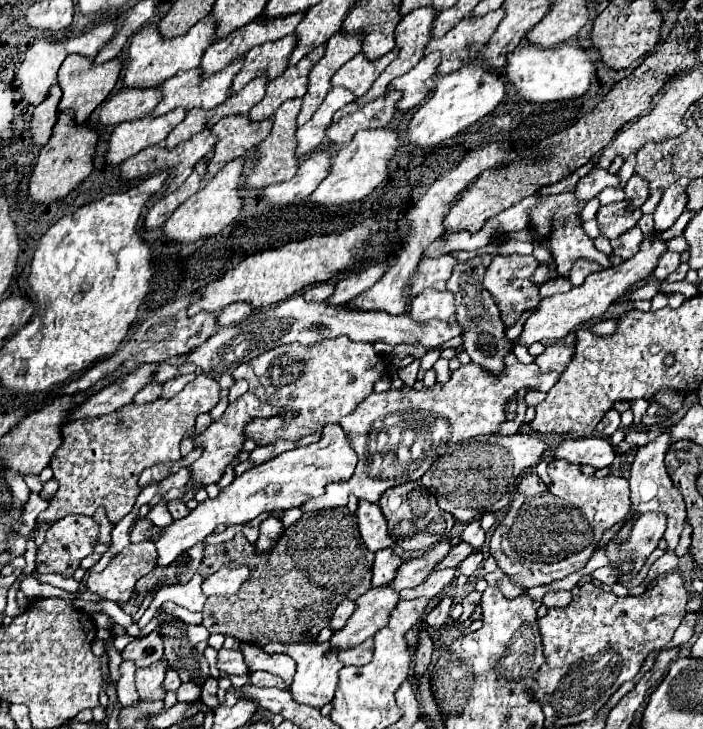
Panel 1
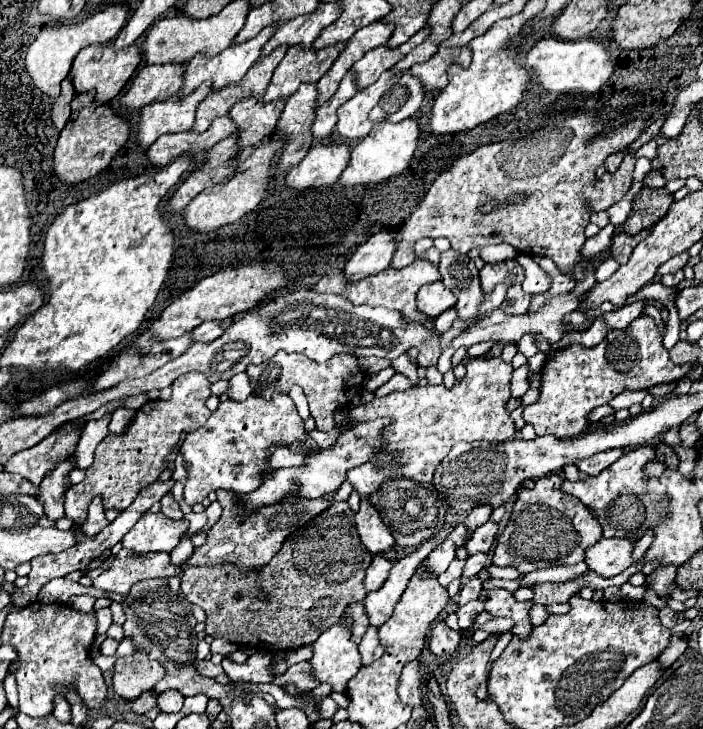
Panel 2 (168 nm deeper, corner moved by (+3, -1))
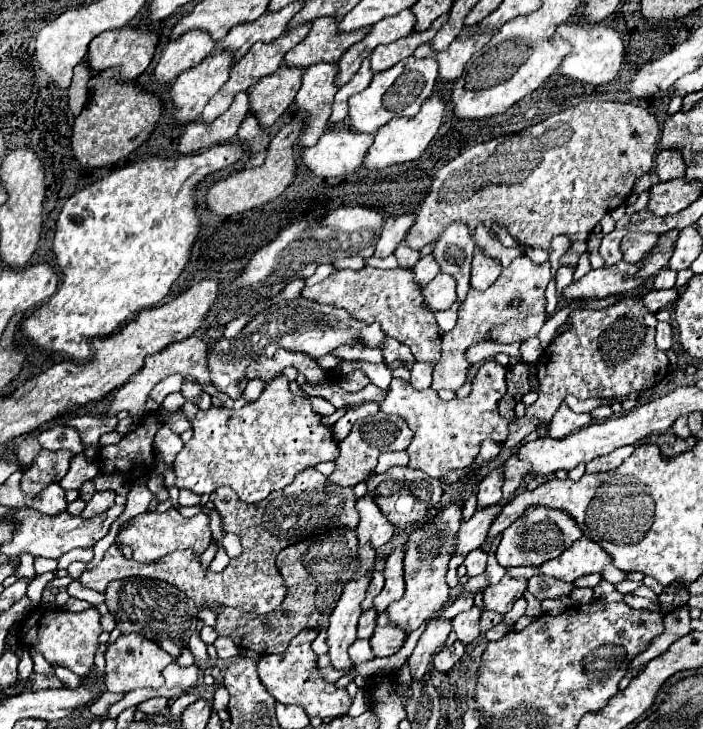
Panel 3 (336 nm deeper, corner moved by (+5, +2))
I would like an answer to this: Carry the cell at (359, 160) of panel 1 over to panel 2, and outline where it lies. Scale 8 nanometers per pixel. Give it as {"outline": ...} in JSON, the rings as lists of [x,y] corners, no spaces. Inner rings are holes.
{"outline":[[[407,118],[403,122],[391,124],[391,122],[377,122],[373,130],[355,144],[355,150],[351,150],[351,158],[347,168],[339,176],[339,186],[353,188],[353,186],[369,186],[369,184],[379,184],[391,176],[401,174],[407,166],[409,160],[417,148],[417,138],[419,138],[419,120]]]}

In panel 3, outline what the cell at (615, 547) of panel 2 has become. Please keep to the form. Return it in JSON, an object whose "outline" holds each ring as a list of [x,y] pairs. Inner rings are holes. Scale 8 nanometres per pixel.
{"outline":[[[587,537],[577,539],[569,549],[565,549],[557,559],[545,561],[539,567],[508,567],[507,573],[515,575],[515,577],[533,577],[533,575],[547,575],[547,577],[555,577],[559,581],[575,581],[577,577],[583,577],[587,573],[601,573],[601,569],[613,563],[611,557],[607,555],[607,551],[589,541]]]}

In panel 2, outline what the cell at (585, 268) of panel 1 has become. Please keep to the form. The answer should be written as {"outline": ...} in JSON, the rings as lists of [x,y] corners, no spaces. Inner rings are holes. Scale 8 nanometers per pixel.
{"outline":[[[609,258],[609,260],[601,262],[601,266],[595,270],[595,280],[597,280],[597,282],[607,280],[607,278],[617,270],[617,268],[619,268],[619,262],[617,262],[615,258]]]}

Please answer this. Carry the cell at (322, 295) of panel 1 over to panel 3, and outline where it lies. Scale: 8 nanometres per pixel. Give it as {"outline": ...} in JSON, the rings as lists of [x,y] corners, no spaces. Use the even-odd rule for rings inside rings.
{"outline":[[[365,267],[361,271],[335,271],[321,283],[313,287],[305,287],[301,293],[305,299],[317,301],[321,305],[343,307],[351,317],[363,323],[379,323],[381,331],[387,337],[393,337],[407,345],[417,361],[439,361],[441,353],[441,335],[437,329],[437,321],[431,311],[423,309],[423,295],[415,285],[415,275],[411,269],[375,269]]]}

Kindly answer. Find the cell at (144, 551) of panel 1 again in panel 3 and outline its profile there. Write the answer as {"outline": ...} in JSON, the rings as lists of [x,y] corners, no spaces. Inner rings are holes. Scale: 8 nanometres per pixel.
{"outline":[[[307,469],[305,473],[299,473],[293,485],[287,485],[285,489],[271,493],[265,501],[259,501],[257,505],[243,503],[230,487],[219,487],[215,491],[213,503],[223,517],[223,529],[235,533],[243,545],[243,555],[231,559],[225,571],[213,573],[211,569],[203,569],[199,565],[199,559],[193,557],[193,553],[173,553],[173,557],[165,557],[161,565],[145,565],[133,559],[125,559],[121,547],[113,543],[107,549],[103,561],[97,567],[87,569],[79,577],[81,585],[103,593],[109,581],[139,575],[167,581],[169,585],[187,593],[187,597],[195,601],[197,609],[209,609],[213,613],[219,613],[219,607],[225,605],[241,611],[251,611],[255,615],[265,615],[279,607],[287,595],[287,587],[275,565],[275,557],[279,551],[313,535],[321,535],[327,529],[355,529],[359,523],[359,513],[355,509],[357,497],[353,489],[329,483],[329,479],[321,475],[317,469]]]}

